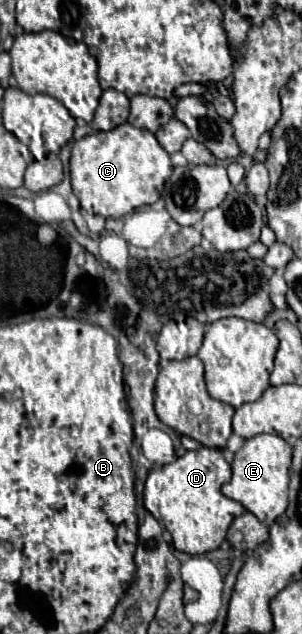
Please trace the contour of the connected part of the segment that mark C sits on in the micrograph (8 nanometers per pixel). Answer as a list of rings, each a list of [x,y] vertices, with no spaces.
[[[123,123],[111,131],[97,131],[75,141],[71,151],[71,185],[79,197],[81,207],[89,215],[101,215],[105,219],[117,219],[129,211],[153,205],[165,181],[171,177],[169,153],[159,145],[155,135],[147,129]]]

